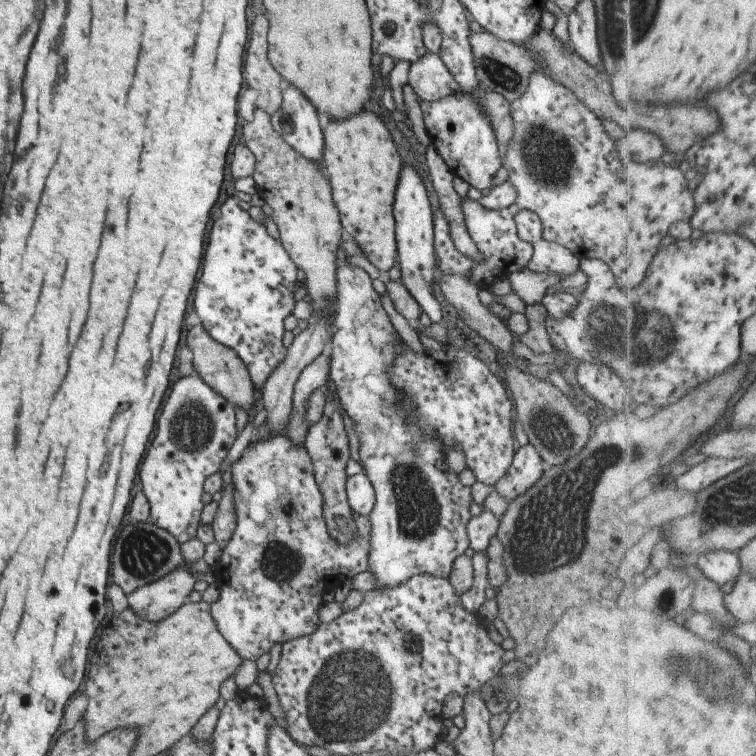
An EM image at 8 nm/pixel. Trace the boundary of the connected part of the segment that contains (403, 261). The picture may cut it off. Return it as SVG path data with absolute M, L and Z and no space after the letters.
M404 165L401 168L394 197L393 213L397 240L397 260L401 268L403 283L414 300L422 307L423 312L431 318L431 322L442 324L440 304L438 304L438 300L431 289L431 285L436 284L434 282L436 258L434 258L432 210L424 182L412 166Z

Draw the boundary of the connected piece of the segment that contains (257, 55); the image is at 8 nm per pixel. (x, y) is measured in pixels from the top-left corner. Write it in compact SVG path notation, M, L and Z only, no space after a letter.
M260 14L252 28L246 46L246 60L244 60L244 80L257 94L256 106L272 116L282 102L284 80L272 68L266 52L268 52L268 16Z

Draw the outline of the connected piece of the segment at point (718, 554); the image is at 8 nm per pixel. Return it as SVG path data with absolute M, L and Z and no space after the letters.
M714 550L697 557L698 566L721 586L742 574L743 564L737 552Z

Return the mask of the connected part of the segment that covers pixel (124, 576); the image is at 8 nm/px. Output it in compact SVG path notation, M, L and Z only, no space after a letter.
M148 520L135 521L134 524L126 524L122 528L114 548L111 548L111 563L110 583L118 584L129 595L183 566L185 558L181 553L181 544L174 536Z

